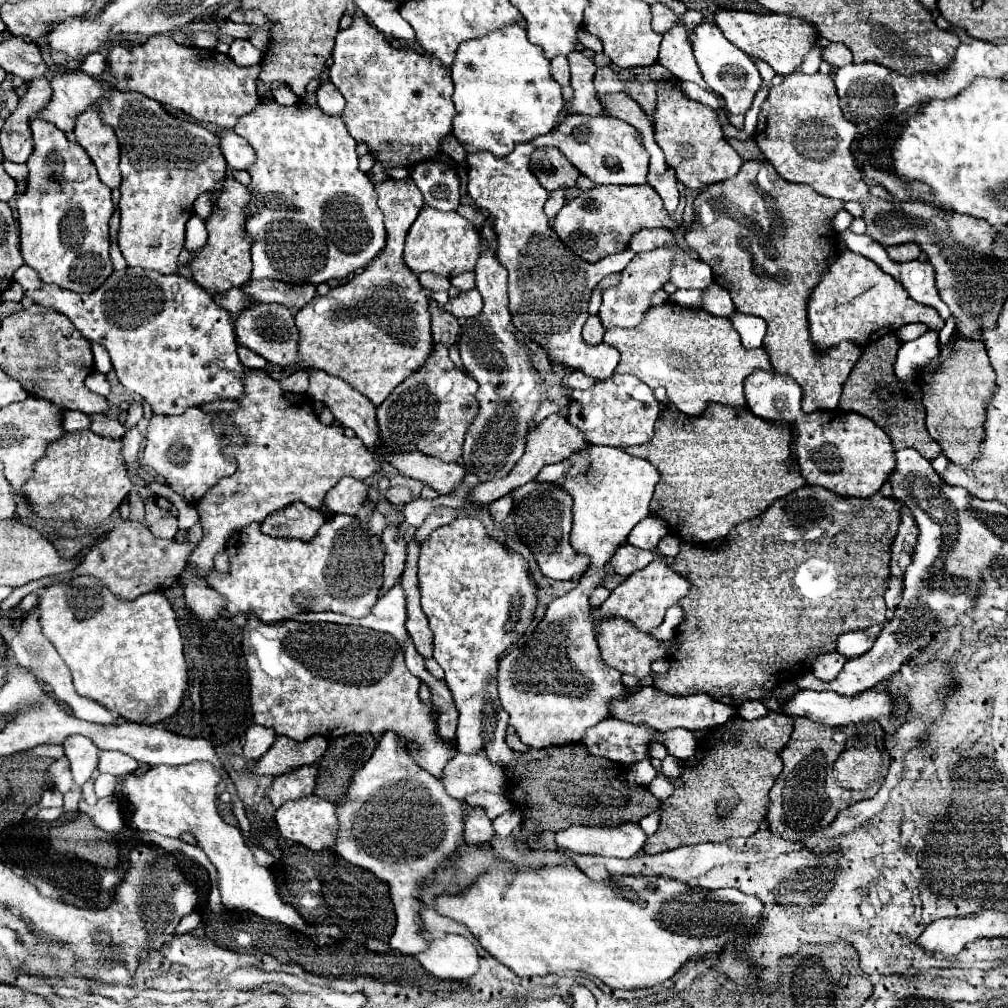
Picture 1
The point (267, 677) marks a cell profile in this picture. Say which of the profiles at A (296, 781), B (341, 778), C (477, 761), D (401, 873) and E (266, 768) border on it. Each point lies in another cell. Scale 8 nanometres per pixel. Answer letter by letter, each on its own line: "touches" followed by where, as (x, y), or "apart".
A: apart
B: touches (355, 732)
C: touches (446, 764)
D: touches (410, 754)
E: touches (303, 740)

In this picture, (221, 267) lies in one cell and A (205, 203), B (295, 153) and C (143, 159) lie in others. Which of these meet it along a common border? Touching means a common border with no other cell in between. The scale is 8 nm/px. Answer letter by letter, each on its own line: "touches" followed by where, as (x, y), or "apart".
A: touches (215, 207)
B: touches (250, 243)
C: touches (223, 178)

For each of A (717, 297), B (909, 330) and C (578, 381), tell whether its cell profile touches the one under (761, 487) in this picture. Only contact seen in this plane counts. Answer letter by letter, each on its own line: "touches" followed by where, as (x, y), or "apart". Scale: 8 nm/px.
A: apart
B: apart
C: apart

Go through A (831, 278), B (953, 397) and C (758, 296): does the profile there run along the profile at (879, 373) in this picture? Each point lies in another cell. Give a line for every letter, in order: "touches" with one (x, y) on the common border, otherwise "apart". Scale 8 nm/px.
A: touches (878, 338)
B: touches (925, 418)
C: touches (848, 377)

